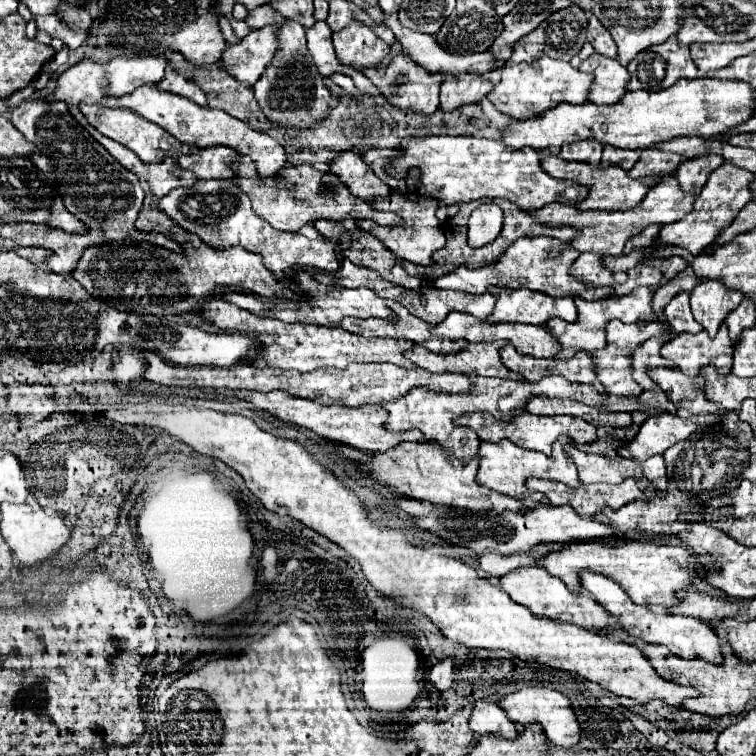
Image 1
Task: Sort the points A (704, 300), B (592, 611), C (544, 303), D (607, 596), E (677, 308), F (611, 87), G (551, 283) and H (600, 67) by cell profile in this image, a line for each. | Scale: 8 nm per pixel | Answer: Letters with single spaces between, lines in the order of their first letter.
A
B
C
D
E
F H
G

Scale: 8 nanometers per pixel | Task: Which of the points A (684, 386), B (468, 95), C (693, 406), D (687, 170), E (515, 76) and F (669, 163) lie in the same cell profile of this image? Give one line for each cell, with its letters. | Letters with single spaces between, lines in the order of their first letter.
A C
B
D
E
F

